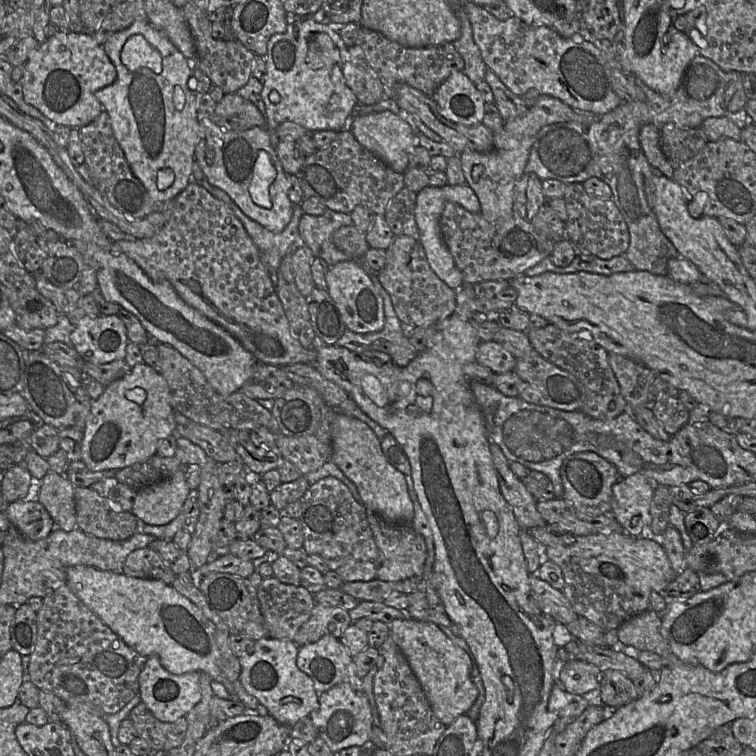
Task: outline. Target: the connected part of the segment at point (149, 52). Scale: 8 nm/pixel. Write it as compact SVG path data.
M134 34L126 41L121 61L130 71L141 68L148 68L155 73L162 71L160 52L141 34Z

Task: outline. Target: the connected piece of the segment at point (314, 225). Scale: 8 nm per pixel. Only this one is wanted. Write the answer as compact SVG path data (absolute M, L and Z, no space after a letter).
M327 208L321 216L302 215L299 222L300 243L309 247L316 257L320 257L328 266L352 259L348 254L338 249L333 242L333 234L342 227L353 225L350 214L335 212Z

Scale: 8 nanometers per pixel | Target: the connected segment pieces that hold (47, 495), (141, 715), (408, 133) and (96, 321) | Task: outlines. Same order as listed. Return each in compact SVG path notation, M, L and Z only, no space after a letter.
M49 472L41 479L38 501L52 517L56 527L71 531L77 527L75 485L63 474Z
M142 701L129 714L137 731L137 736L145 739L153 751L170 750L184 740L188 721L182 716L175 722L158 720Z
M391 111L358 116L352 122L350 132L364 148L399 173L408 169L410 157L419 144L411 125Z
M119 315L84 316L70 334L70 343L85 362L105 364L123 360L129 343Z

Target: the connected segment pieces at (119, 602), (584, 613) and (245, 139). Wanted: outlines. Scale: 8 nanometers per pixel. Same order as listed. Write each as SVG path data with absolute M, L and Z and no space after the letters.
M86 565L70 566L66 573L67 585L74 594L132 649L146 657L158 656L163 667L174 675L205 672L236 695L221 669L214 625L172 585Z
M628 533L579 536L570 545L547 546L545 558L561 568L565 580L562 593L574 611L604 632L617 630L627 619L649 610L651 592L664 591L677 577L660 544Z
M200 117L200 141L195 159L213 186L226 192L250 219L272 232L283 231L292 219L294 204L288 193L290 181L265 127L224 131L215 118Z

